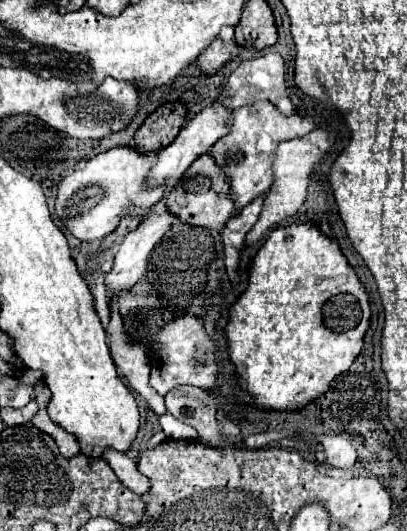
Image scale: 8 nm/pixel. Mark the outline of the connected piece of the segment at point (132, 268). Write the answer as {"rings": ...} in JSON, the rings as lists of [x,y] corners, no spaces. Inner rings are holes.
{"rings":[[[152,210],[146,220],[134,230],[130,232],[120,244],[118,244],[118,250],[114,254],[114,264],[112,264],[112,270],[104,274],[104,284],[108,288],[108,298],[116,298],[120,292],[128,290],[128,288],[134,288],[138,284],[138,280],[144,276],[146,272],[146,264],[148,264],[148,256],[150,256],[150,250],[154,248],[154,244],[160,242],[160,238],[170,230],[174,222],[174,216],[166,210]]]}

